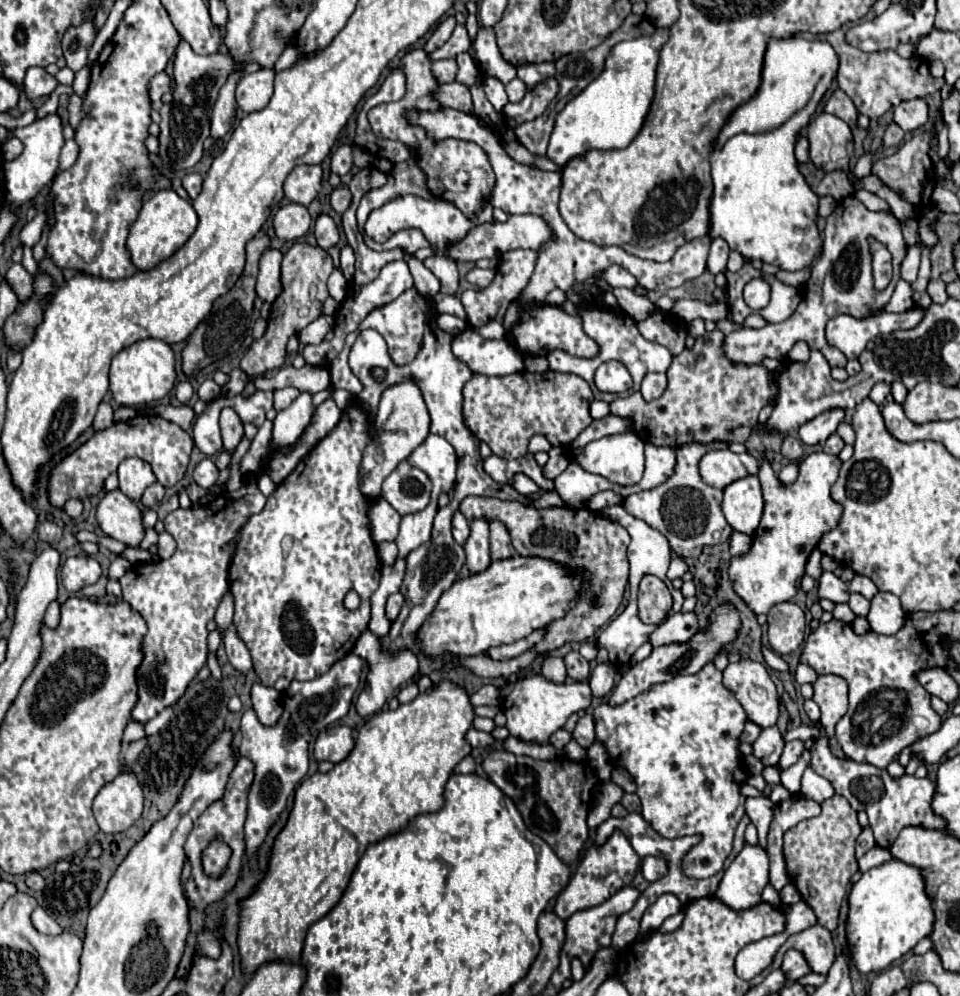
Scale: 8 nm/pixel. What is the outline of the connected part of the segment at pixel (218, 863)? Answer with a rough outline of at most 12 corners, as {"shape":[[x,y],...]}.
{"shape":[[212,841],[202,857],[206,875],[218,877],[230,859],[230,847]]}

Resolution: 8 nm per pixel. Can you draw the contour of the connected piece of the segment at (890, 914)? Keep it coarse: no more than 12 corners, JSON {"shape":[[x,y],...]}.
{"shape":[[890,859],[852,885],[844,953],[862,975],[932,933],[916,867]]}

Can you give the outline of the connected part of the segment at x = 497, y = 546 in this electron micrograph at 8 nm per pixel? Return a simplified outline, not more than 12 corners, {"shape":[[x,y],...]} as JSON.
{"shape":[[490,521],[492,559],[515,554],[510,535],[500,521]]}

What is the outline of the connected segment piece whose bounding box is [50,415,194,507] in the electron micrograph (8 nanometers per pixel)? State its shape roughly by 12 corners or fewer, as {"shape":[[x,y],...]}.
{"shape":[[158,415],[98,431],[52,471],[50,503],[98,495],[128,457],[164,487],[194,441]]}

